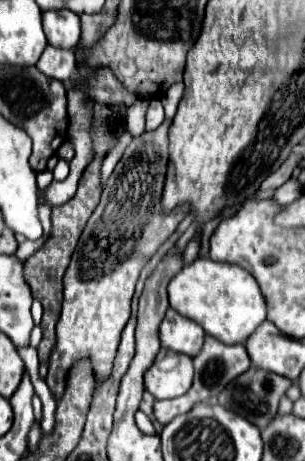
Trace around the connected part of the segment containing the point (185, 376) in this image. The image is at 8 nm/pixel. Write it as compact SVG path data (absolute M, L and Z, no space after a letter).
M161 348L159 356L145 372L145 390L155 396L155 400L179 398L191 388L193 362L189 356Z

